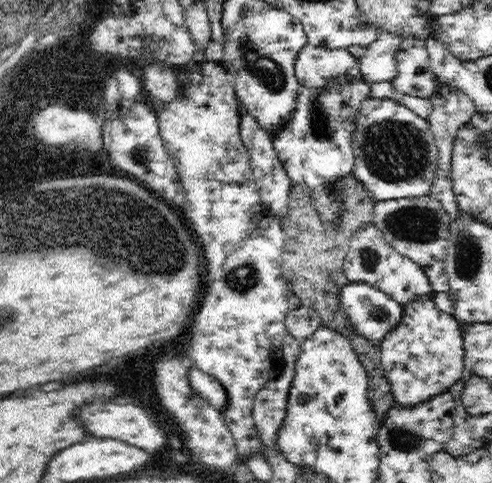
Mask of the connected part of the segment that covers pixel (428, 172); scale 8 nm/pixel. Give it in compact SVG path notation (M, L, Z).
M366 97L353 118L353 126L355 128L351 132L351 141L356 161L352 174L366 187L370 198L375 201L390 201L430 194L434 177L437 175L439 150L430 130L430 123L426 119L393 99Z

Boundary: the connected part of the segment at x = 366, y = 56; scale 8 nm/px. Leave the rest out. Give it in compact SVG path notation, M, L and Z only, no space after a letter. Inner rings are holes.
M380 32L376 41L371 42L363 49L360 58L360 71L363 82L391 82L397 73L396 52L400 48L402 35L394 32Z

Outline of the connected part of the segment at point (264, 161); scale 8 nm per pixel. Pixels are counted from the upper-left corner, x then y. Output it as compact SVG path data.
M245 110L240 112L240 138L250 153L250 167L252 167L252 174L257 182L262 204L268 211L268 216L276 217L276 215L283 214L288 206L290 188L294 182L288 177L288 173L284 169L285 165L280 161L280 157L278 157L278 153L276 153L271 142L271 136L268 136L256 118Z

